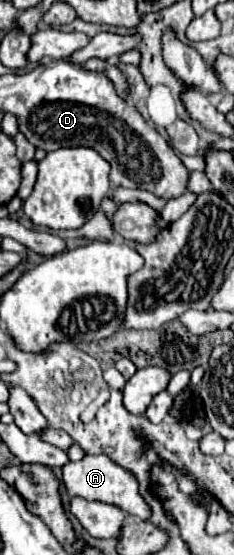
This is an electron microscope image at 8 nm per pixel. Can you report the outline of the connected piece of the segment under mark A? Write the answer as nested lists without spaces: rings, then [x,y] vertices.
[[[85,455],[81,461],[69,461],[67,465],[63,465],[63,485],[67,489],[67,493],[71,497],[83,497],[87,501],[101,501],[101,503],[109,503],[115,505],[119,509],[123,509],[125,513],[139,517],[139,519],[149,519],[151,511],[147,507],[147,503],[143,501],[143,497],[139,495],[139,485],[135,481],[135,477],[131,473],[127,473],[125,469],[117,467],[115,463],[111,463],[109,457],[105,455]]]

